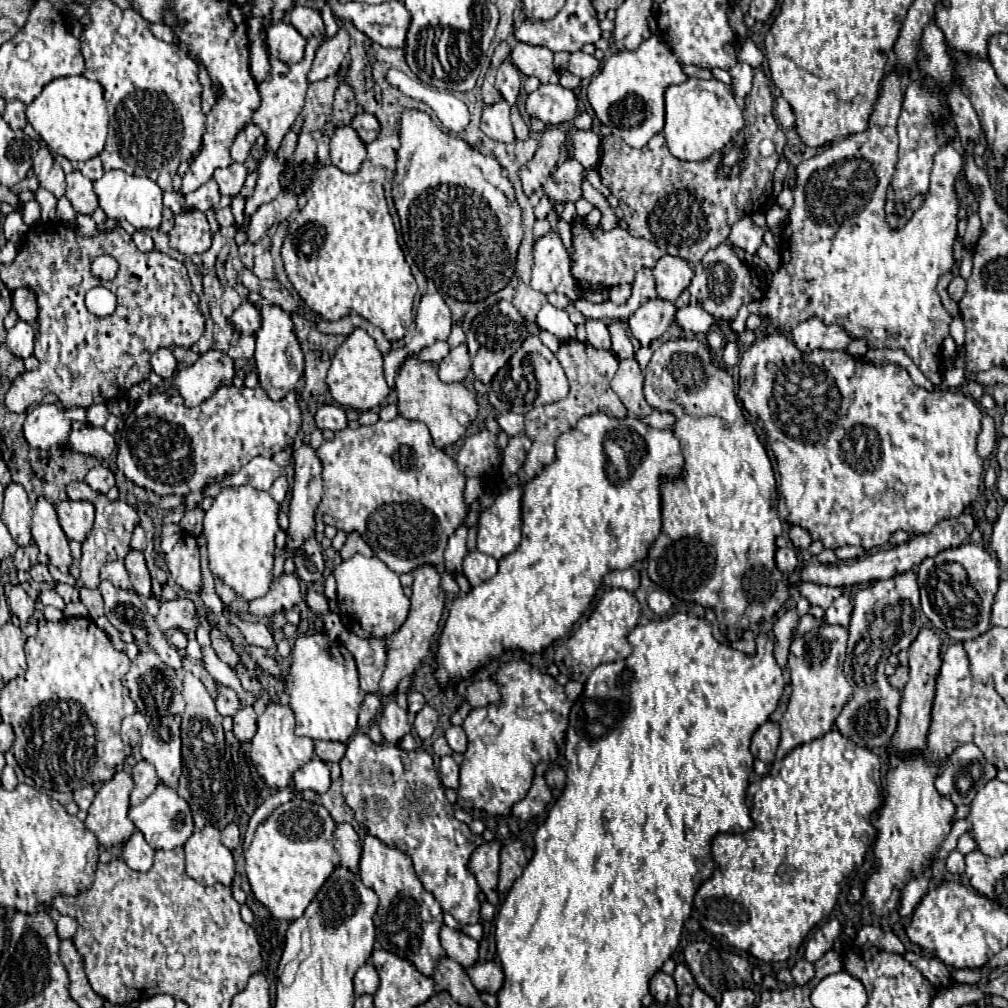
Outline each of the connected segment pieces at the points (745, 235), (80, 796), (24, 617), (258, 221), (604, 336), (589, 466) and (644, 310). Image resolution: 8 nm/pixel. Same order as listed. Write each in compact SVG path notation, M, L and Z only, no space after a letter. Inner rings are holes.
M743 217L731 227L729 241L731 241L731 245L755 255L759 245L763 243L763 229L757 227L749 217Z
M89 785L89 787L83 787L83 789L77 789L77 791L73 793L73 797L75 797L75 803L79 805L79 809L81 809L81 811L87 811L87 809L89 809L89 805L93 803L93 797L95 797L95 791L93 791L93 787Z
M21 585L11 587L11 591L7 595L7 603L9 603L11 613L17 615L21 623L27 623L35 611L35 601L25 593L25 589Z
M271 203L261 205L259 211L247 223L247 241L257 243L259 239L263 239L273 223L275 223L275 209L273 209L273 205Z
M589 319L585 327L587 327L587 343L591 343L595 349L611 349L609 329L601 319Z
M591 413L581 417L571 431L563 433L557 439L555 449L555 461L547 465L541 475L523 485L521 545L499 561L499 573L493 579L473 587L465 597L455 599L451 607L437 651L439 667L435 677L439 685L449 685L453 679L465 679L505 649L523 649L533 653L545 649L555 639L565 637L589 607L603 575L613 569L629 569L635 561L643 561L661 533L661 477L683 477L683 455L679 439L671 429L653 429L633 415L617 419L605 413ZM607 433L611 441L633 441L633 451L625 449L623 467L613 463L605 453L603 441Z
M659 297L645 301L631 317L629 329L633 337L639 339L641 345L649 345L653 339L661 337L675 317L675 305L671 301L663 301Z

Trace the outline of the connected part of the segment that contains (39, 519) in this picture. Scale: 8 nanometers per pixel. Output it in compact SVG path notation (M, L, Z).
M39 497L33 509L33 521L31 521L33 539L41 553L45 553L61 573L69 573L71 567L71 553L69 553L69 541L57 521L55 507Z

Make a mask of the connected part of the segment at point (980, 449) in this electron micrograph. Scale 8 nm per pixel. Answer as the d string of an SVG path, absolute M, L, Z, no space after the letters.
M983 415L981 433L977 437L977 453L985 459L985 457L989 457L993 447L995 447L995 423L989 415Z

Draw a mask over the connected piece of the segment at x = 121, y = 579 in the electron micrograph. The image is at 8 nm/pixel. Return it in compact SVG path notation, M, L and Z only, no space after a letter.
M113 561L113 563L103 565L103 569L101 569L101 579L111 581L115 587L131 589L129 573L127 573L127 569L125 569L125 563L123 563L123 561Z

